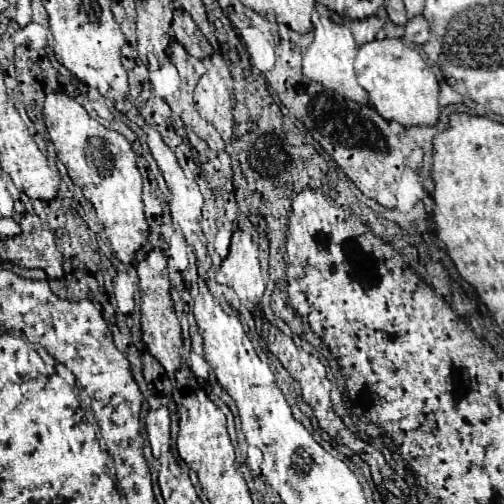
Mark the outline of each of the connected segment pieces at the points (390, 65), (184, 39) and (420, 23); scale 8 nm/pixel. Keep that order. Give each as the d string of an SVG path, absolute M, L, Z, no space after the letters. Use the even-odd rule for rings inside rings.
M384 38L358 46L356 54L358 84L368 92L370 106L386 120L402 126L432 126L438 120L438 78L430 64L404 40Z
M174 10L172 20L172 32L176 40L186 48L186 52L194 58L206 58L212 54L212 46L208 44L206 36L200 32L192 16L184 10Z
M416 16L406 24L404 38L412 44L424 44L428 40L428 34L430 34L430 26L424 20L424 16Z

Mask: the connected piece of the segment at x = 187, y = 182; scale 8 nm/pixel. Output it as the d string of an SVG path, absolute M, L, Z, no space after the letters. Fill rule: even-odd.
M142 126L148 134L148 146L158 162L158 168L162 170L162 176L166 180L166 186L170 190L170 212L172 220L188 220L188 212L200 212L202 208L202 194L198 190L198 184L194 178L188 178L178 164L174 152L164 144L162 134L154 128Z

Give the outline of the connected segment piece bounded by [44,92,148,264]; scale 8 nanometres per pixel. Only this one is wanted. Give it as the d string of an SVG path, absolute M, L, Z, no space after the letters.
M64 92L46 96L44 122L60 162L66 166L72 182L82 188L84 196L94 204L98 220L104 224L106 238L112 244L118 260L130 264L134 254L148 238L148 224L142 204L142 176L136 166L136 154L130 142L90 118L82 104Z

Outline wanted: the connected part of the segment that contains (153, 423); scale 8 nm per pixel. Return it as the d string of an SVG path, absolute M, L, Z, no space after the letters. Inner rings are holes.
M168 408L150 410L146 416L146 432L152 444L152 450L162 450L162 456L170 452L170 414Z

